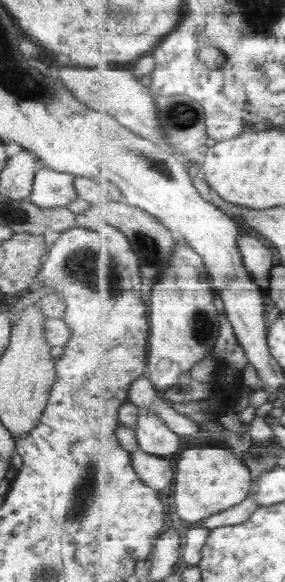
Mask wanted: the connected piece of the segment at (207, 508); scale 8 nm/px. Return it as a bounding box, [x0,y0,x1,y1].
[174,444,254,523]

